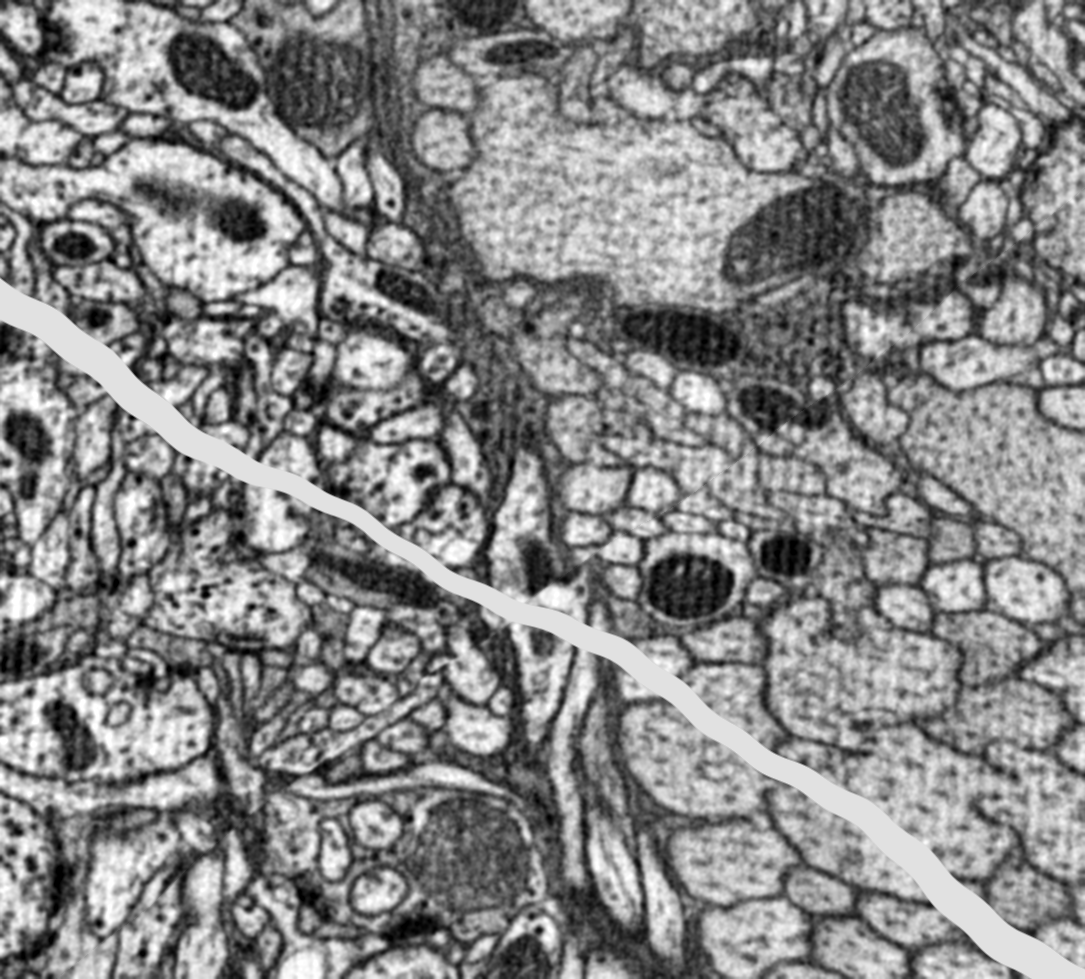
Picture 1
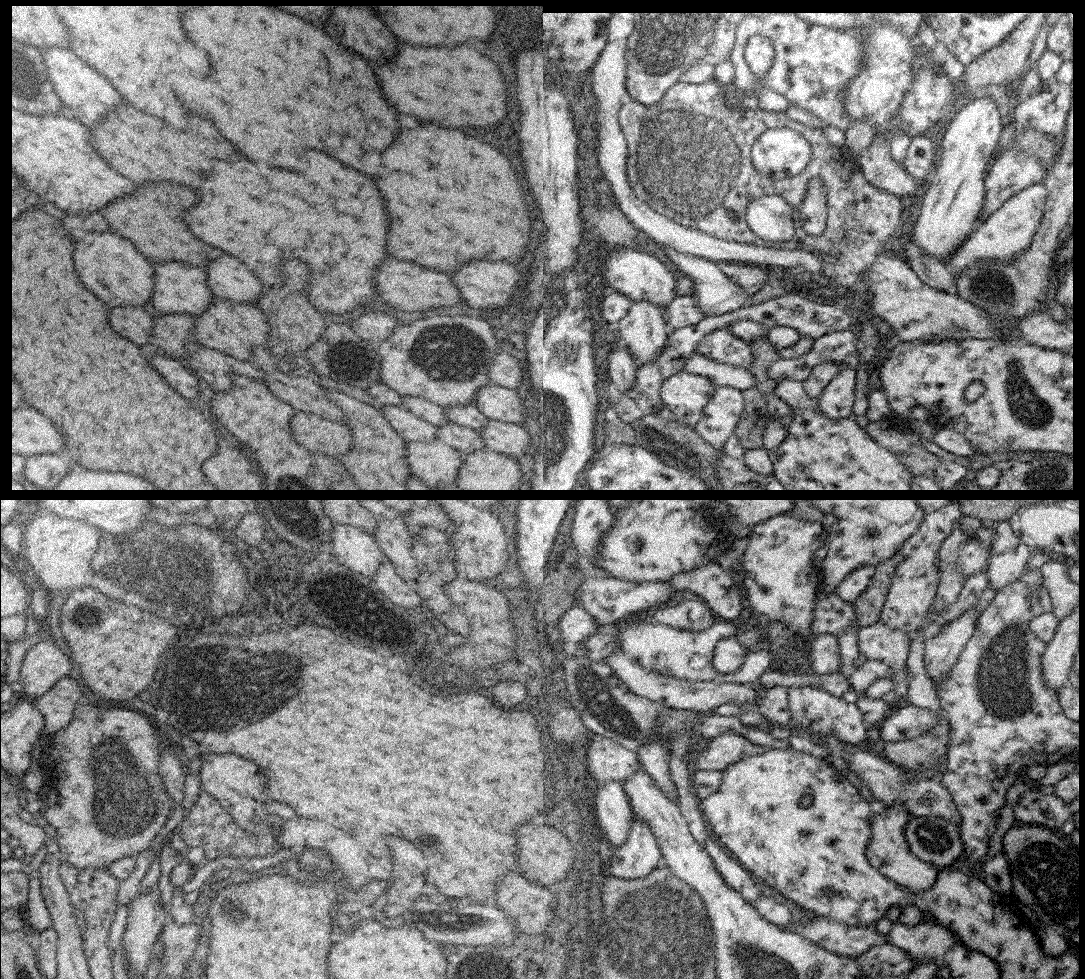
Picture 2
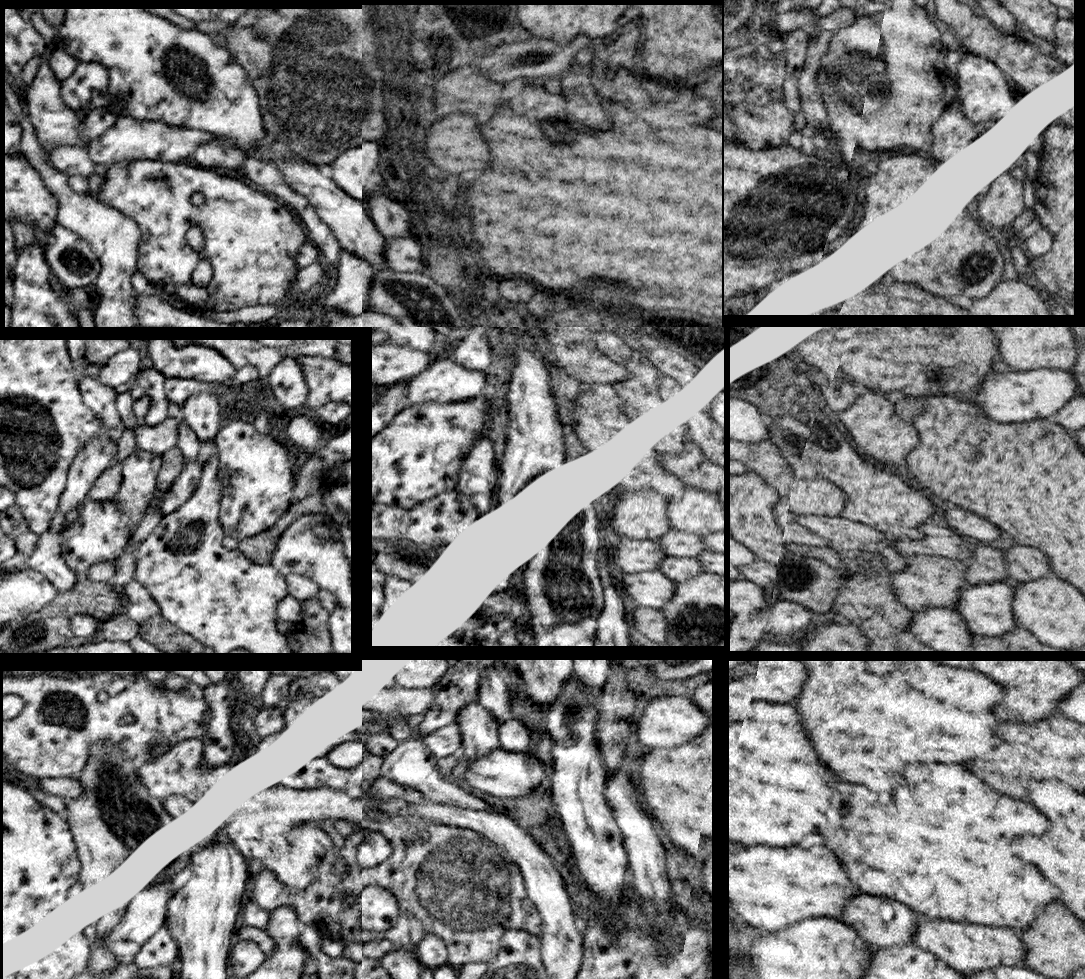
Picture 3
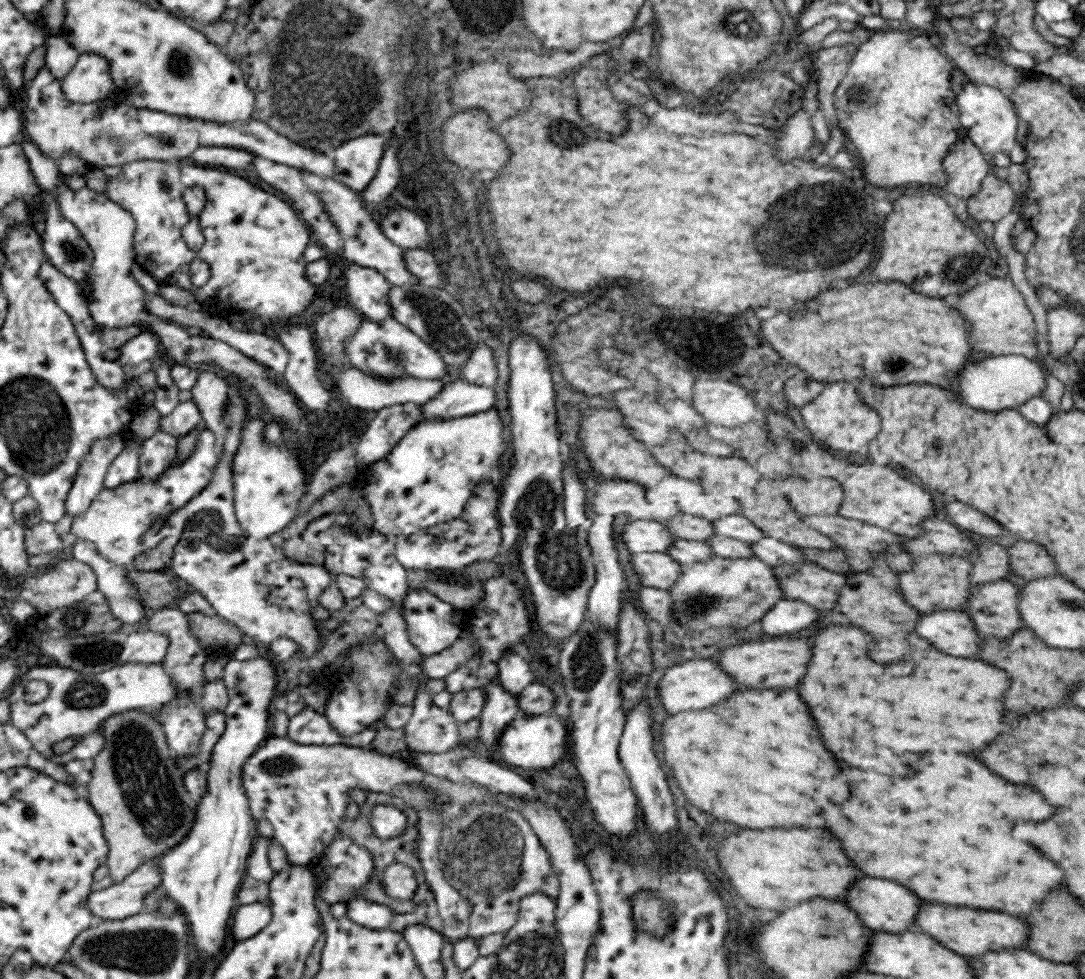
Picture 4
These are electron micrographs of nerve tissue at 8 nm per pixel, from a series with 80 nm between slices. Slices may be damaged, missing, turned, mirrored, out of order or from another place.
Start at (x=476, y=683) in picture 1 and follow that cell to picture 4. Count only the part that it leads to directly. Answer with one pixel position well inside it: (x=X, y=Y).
(x=502, y=708)

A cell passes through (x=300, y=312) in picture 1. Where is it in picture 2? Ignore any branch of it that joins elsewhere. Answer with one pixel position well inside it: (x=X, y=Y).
(x=722, y=749)

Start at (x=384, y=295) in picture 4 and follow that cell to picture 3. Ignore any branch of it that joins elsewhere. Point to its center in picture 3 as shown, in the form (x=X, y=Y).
(x=356, y=293)

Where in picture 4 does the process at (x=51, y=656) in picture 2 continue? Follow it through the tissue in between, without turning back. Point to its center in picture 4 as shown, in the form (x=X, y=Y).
(x=996, y=199)

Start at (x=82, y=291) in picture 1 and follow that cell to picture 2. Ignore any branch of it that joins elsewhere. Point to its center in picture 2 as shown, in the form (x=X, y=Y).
(x=888, y=783)

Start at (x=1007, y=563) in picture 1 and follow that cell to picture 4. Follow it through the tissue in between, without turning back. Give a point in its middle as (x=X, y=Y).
(x=1064, y=617)

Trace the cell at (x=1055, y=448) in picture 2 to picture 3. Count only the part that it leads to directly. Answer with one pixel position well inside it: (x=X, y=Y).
(x=52, y=738)

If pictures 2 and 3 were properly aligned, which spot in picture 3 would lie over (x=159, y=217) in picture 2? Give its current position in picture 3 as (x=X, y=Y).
(x=1011, y=681)

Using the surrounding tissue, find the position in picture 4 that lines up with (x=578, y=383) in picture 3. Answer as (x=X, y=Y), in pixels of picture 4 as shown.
(x=570, y=396)

